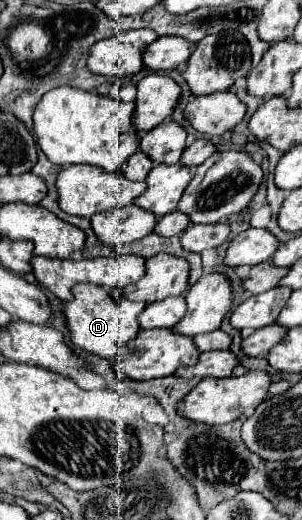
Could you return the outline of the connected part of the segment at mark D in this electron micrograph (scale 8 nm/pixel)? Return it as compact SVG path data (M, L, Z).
M76 284L74 288L74 300L66 302L64 312L68 320L68 328L72 332L72 344L76 348L88 350L92 354L98 354L108 360L116 360L118 354L126 356L132 350L128 348L128 342L136 338L140 332L138 316L148 306L146 302L132 302L124 296L118 300L110 296L110 292L96 284Z

